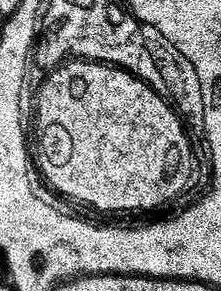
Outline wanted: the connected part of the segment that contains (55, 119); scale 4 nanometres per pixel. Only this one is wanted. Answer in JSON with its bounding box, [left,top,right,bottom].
[36,59,196,209]

